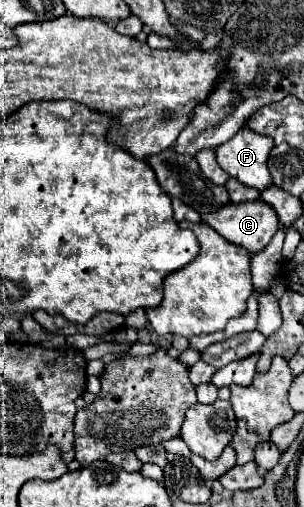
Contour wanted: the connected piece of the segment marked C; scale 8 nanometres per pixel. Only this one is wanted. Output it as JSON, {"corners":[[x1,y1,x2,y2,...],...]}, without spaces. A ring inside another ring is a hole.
{"corners":[[261,200,243,202,243,204,227,202,225,206,221,206,221,210,203,214,201,218,203,218,205,224,209,224,213,230,217,230,225,240,229,240,229,242,233,242,237,246,243,246,251,254,257,254,259,250,263,250,271,242,273,234,279,228,279,218,277,218,275,210,269,204,261,202]]}

